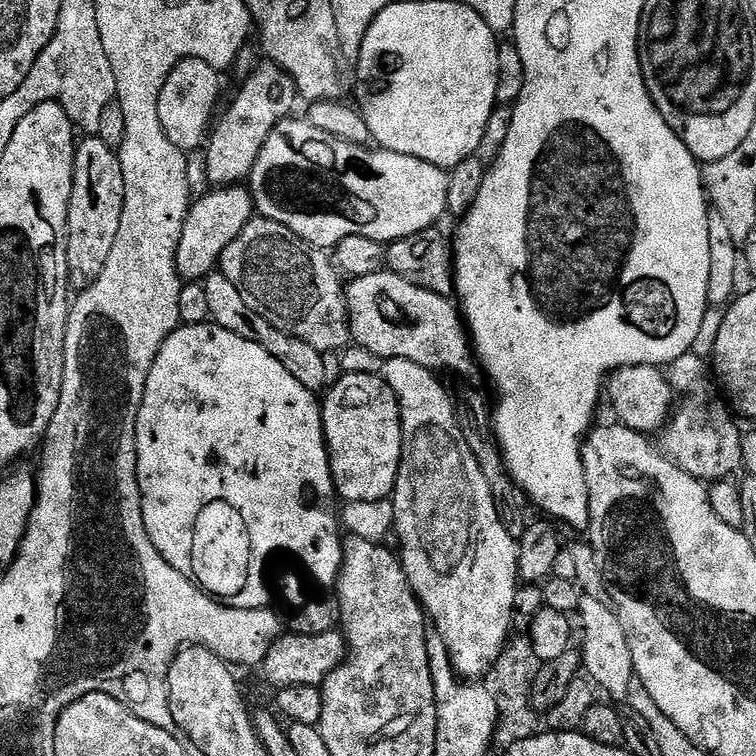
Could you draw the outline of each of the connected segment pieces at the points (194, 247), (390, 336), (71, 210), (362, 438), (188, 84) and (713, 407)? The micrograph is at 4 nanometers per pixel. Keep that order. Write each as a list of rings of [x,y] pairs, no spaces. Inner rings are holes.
[[[244,186],[208,190],[205,196],[197,195],[186,214],[182,238],[178,238],[176,273],[184,282],[200,282],[212,275],[220,263],[220,256],[242,234],[244,227],[253,220],[254,209],[249,189]]]
[[[385,270],[352,280],[346,288],[346,301],[351,339],[356,346],[366,349],[370,354],[376,354],[384,361],[406,358],[437,374],[453,372],[456,376],[472,376],[478,372],[478,361],[461,309],[449,297],[430,294],[430,290],[422,290],[422,286],[414,286],[414,282],[406,282],[406,278]]]
[[[98,138],[81,139],[74,158],[72,193],[68,203],[66,262],[68,263],[68,287],[73,293],[79,294],[90,286],[94,286],[94,282],[98,282],[98,274],[102,274],[102,270],[106,270],[106,262],[110,259],[110,250],[114,250],[114,242],[118,239],[118,226],[122,226],[123,205],[124,179],[117,149],[106,146],[106,142],[102,142]]]
[[[352,373],[341,375],[335,384],[327,389],[328,397],[322,400],[322,415],[324,418],[324,442],[328,446],[328,461],[332,467],[332,481],[336,484],[336,495],[341,501],[347,503],[378,503],[387,501],[392,492],[396,489],[396,479],[400,469],[400,459],[402,458],[402,422],[400,421],[400,404],[396,400],[396,395],[390,390],[390,386],[385,382],[383,375]]]
[[[198,58],[183,60],[178,62],[178,66],[174,66],[174,70],[170,70],[162,86],[162,92],[158,94],[158,122],[162,124],[166,138],[170,138],[170,142],[174,142],[174,146],[185,154],[192,154],[195,148],[205,147],[214,124],[214,117],[217,115],[216,103],[220,100],[220,76],[221,73],[217,69],[211,68],[209,64]]]
[[[691,351],[673,362],[670,372],[670,385],[679,400],[678,407],[659,433],[659,451],[695,480],[727,481],[742,468],[742,428],[736,425],[737,417],[714,383],[709,361]]]

